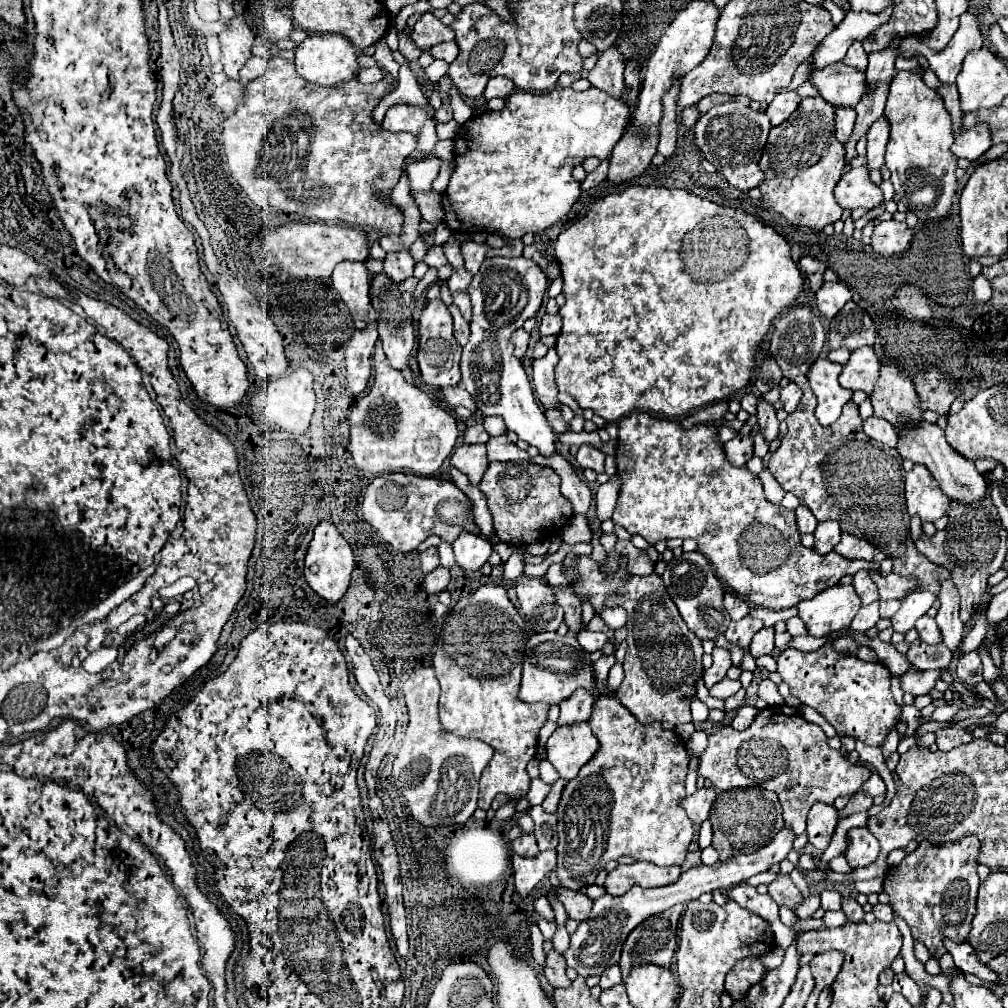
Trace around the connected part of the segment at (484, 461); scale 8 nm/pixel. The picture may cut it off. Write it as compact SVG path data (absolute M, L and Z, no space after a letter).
M460 445L454 449L450 463L462 471L472 485L478 485L480 479L484 477L484 471L488 469L488 455L486 455L486 445Z

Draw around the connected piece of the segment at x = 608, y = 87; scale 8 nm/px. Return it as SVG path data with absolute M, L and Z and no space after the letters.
M606 49L598 59L592 71L580 71L584 79L588 79L594 87L606 91L608 95L620 99L628 105L628 87L624 83L624 59L618 49Z

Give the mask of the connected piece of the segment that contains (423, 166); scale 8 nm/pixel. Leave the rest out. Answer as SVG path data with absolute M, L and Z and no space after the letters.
M428 155L420 161L406 161L406 175L410 181L410 191L412 193L432 191L432 181L436 179L442 163L444 161L434 155Z

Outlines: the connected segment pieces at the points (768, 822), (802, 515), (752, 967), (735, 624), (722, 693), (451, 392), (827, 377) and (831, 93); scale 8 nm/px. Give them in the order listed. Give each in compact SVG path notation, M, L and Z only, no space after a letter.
M746 787L718 793L716 803L710 811L710 823L714 829L712 847L718 851L720 861L726 861L738 853L758 851L760 847L764 847L764 843L772 841L772 835L776 835L780 827L784 827L782 807L776 799L776 793L762 787Z
M800 505L800 507L796 509L796 523L798 523L800 535L804 535L804 533L814 533L818 521L816 521L816 517L808 511L808 507Z
M744 959L734 965L734 969L728 971L726 975L726 991L734 997L740 999L746 989L752 983L758 983L766 973L766 967L762 965L760 959Z
M746 615L746 617L740 619L740 621L730 621L730 625L728 625L724 637L726 637L730 643L738 645L738 647L748 647L750 641L752 641L752 637L754 637L754 633L756 633L760 627L762 627L762 623L760 623L758 619L752 619L750 615Z
M722 679L720 683L716 683L712 689L710 689L710 695L712 697L720 697L720 699L726 699L730 695L734 695L738 689L742 689L740 681L738 679Z
M462 385L446 387L446 389L444 389L444 399L446 399L448 405L452 405L452 407L464 405L464 407L468 407L470 411L476 411L476 403L474 403L474 399L468 395L468 391L466 391Z
M826 357L816 359L816 363L812 363L812 367L808 369L810 387L818 399L816 417L824 427L832 425L840 417L844 403L852 399L852 391L840 387L838 383L840 371L842 371L842 365L832 363Z
M842 61L820 71L812 71L810 83L818 89L820 97L834 107L854 107L866 93L864 73L844 65Z

